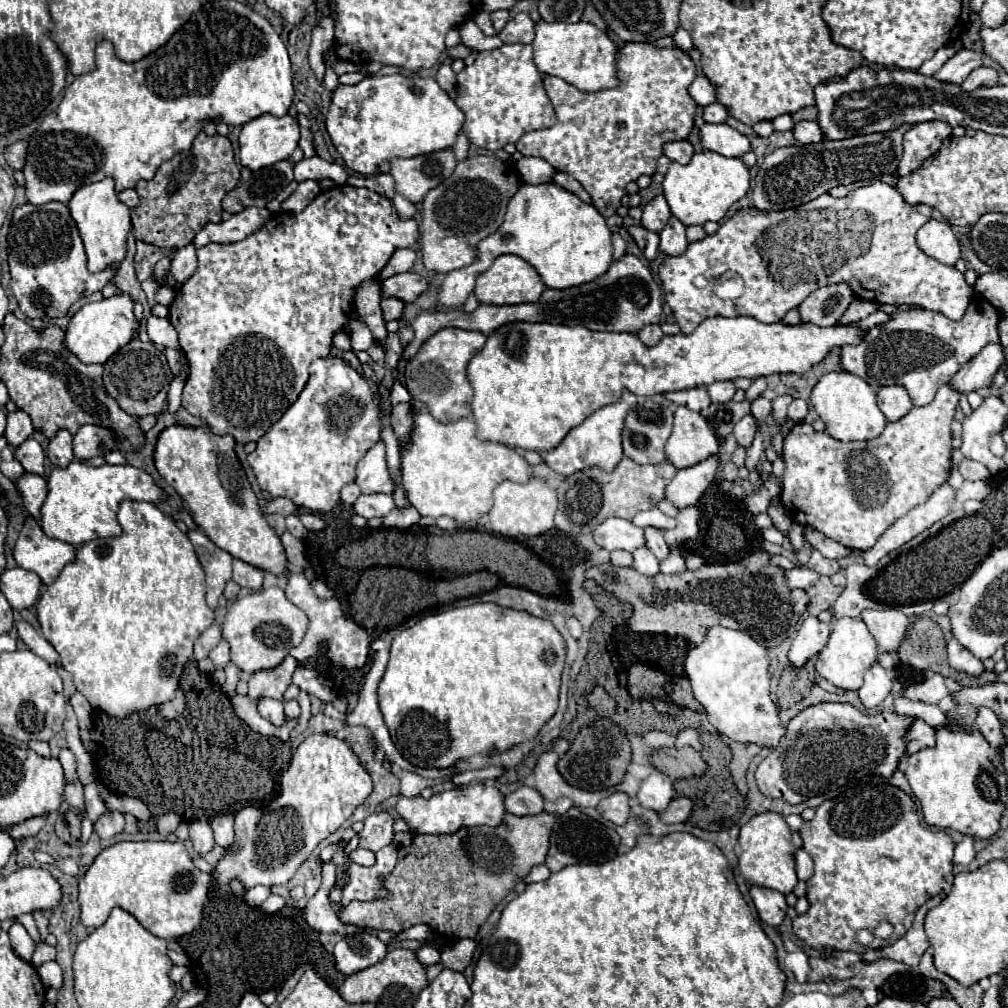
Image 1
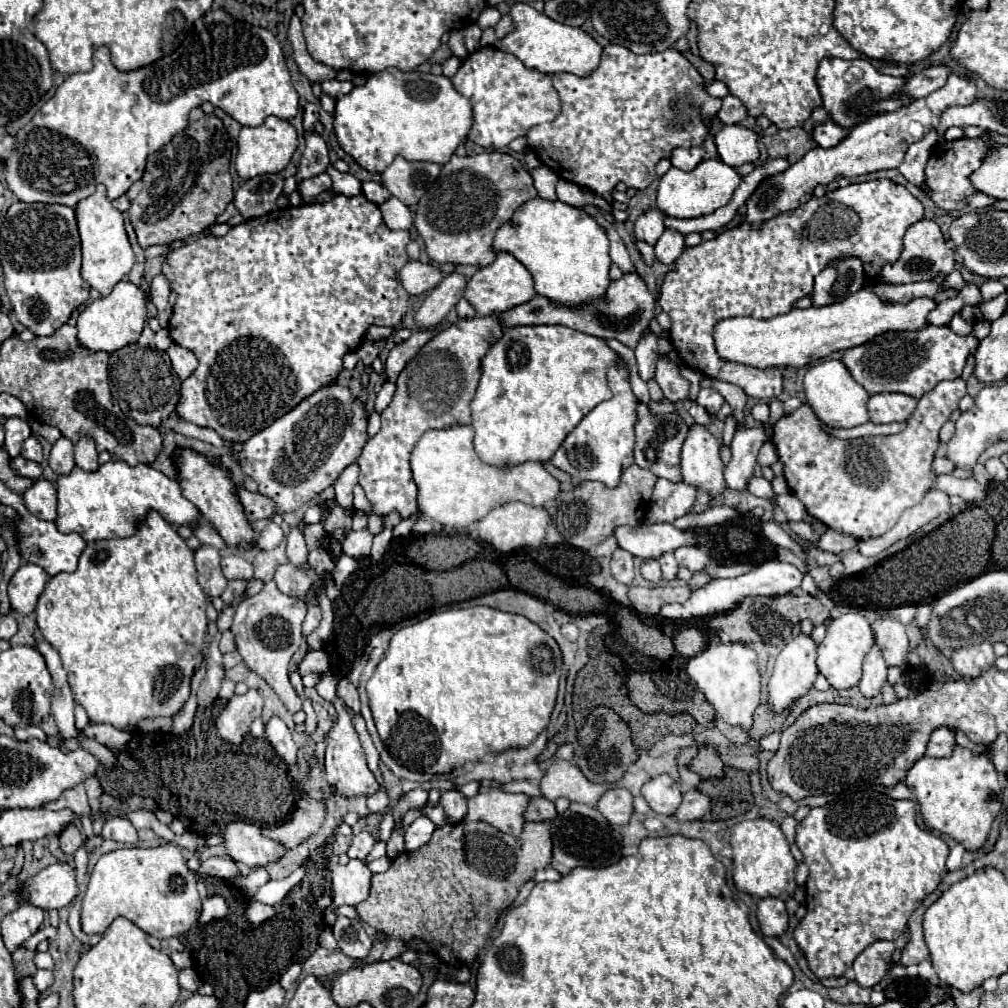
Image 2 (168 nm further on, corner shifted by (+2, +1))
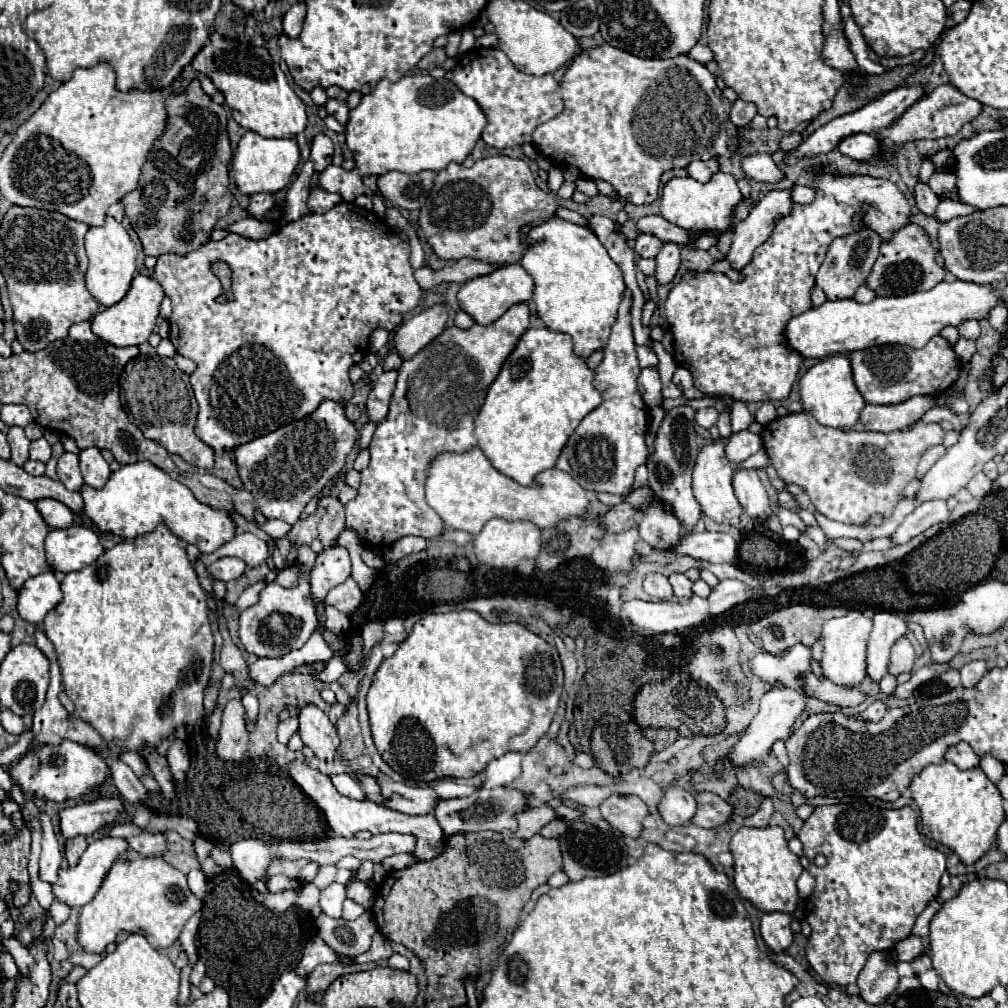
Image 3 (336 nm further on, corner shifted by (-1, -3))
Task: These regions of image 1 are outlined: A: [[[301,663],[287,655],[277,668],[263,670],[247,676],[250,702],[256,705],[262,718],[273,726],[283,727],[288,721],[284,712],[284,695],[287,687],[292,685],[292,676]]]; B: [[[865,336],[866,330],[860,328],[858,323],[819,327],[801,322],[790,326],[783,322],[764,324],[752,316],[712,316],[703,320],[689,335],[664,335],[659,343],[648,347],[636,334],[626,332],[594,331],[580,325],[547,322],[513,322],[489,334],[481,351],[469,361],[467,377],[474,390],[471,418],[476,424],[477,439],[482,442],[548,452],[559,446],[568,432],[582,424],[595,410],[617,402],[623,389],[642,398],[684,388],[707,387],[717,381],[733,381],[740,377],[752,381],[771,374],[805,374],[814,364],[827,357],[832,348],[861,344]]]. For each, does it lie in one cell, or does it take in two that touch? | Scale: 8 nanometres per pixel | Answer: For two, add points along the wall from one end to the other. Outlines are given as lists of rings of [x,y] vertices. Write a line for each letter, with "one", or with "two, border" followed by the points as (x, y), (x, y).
A: two, border (283, 701), (269, 696), (262, 696), (256, 704)
B: one

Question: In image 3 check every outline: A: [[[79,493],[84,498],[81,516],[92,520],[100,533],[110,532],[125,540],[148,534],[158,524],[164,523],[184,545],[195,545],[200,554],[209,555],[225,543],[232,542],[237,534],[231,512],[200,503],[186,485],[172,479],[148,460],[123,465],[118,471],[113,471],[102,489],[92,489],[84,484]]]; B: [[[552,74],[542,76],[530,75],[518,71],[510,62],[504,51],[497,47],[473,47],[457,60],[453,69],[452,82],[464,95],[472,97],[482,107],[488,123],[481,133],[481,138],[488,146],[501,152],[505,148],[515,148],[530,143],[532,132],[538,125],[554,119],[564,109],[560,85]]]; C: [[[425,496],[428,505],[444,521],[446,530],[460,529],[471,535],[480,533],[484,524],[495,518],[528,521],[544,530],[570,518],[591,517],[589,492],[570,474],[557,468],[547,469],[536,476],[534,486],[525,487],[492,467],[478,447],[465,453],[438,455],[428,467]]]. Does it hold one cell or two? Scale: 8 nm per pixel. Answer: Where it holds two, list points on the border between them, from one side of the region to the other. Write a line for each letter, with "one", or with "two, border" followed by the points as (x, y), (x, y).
A: one
B: one
C: one

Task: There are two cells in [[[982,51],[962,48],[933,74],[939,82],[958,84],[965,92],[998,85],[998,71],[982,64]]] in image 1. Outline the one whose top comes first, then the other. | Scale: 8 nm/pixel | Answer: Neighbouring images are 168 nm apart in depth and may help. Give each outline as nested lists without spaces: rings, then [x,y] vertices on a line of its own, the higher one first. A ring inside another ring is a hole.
[[[962,48],[933,74],[932,78],[939,82],[960,85],[972,70],[982,65],[982,51]]]
[[[981,65],[979,68],[971,71],[971,74],[963,80],[960,88],[965,92],[971,92],[981,87],[993,87],[998,85],[998,71],[995,68],[986,67]]]

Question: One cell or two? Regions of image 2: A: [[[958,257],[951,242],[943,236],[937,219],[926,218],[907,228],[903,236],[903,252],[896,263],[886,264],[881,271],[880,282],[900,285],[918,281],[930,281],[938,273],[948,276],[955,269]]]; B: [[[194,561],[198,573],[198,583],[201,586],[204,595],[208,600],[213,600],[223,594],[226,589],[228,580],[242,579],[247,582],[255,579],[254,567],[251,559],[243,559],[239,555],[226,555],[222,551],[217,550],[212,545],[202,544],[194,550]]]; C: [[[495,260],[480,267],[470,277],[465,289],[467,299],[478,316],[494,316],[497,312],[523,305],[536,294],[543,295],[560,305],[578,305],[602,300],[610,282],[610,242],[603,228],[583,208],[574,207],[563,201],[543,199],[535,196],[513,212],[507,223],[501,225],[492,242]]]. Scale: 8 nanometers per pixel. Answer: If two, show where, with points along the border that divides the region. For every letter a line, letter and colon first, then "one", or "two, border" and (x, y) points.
A: one
B: two, border (223, 554), (220, 559), (220, 567), (222, 573), (228, 579)
C: two, border (496, 253), (505, 251), (512, 254), (531, 275), (536, 293)

